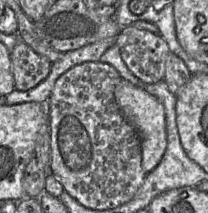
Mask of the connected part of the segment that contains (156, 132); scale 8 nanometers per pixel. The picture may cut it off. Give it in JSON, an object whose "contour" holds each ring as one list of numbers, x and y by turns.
{"contour":[[124,79,115,88,115,98,139,133,142,168,149,173,160,163,167,146,164,107,156,97]]}

